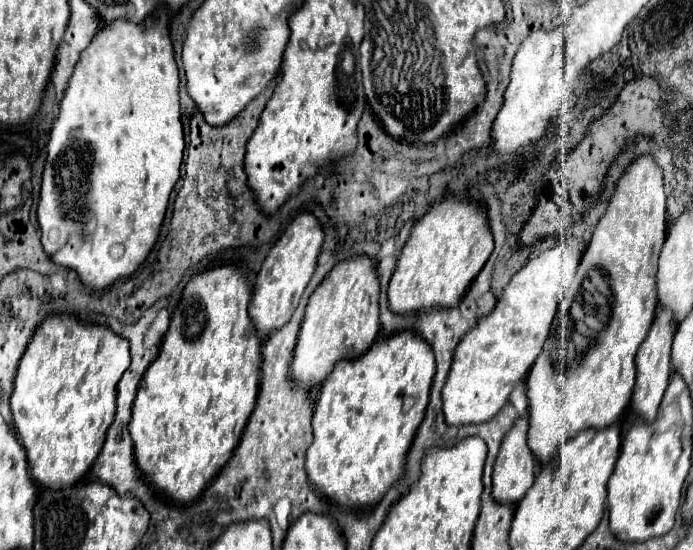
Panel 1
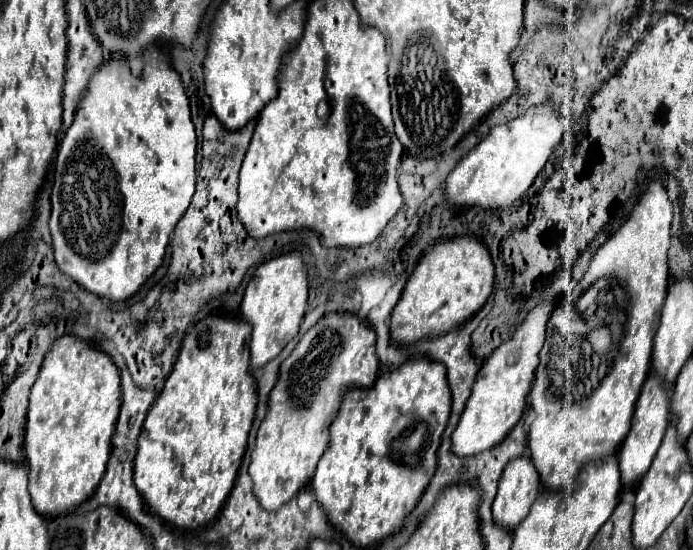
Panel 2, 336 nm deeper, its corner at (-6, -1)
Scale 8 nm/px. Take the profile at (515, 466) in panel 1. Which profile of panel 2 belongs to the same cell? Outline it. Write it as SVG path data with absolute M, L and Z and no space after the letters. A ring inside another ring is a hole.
M527 455L511 459L499 479L493 501L493 519L505 529L515 529L527 515L539 491L539 473Z

